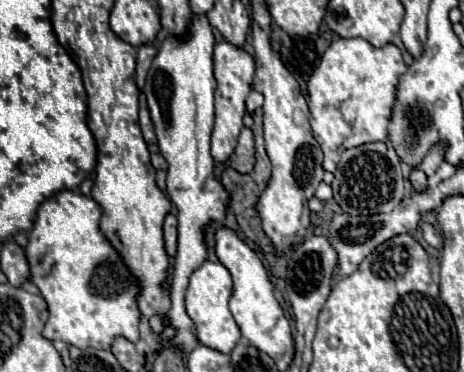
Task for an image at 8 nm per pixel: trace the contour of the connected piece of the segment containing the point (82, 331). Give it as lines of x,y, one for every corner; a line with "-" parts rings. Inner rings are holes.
61,190
39,206
35,228
29,232
29,246
25,248
25,254
31,266
31,282
41,290
41,296
47,300
49,306
49,320
43,328
43,336
51,342
63,340
65,344
77,348
109,350
117,336
123,336
129,342
139,340
141,312
137,306
137,296
141,292
141,286
123,258
101,232
101,214
103,210
93,198
71,190

